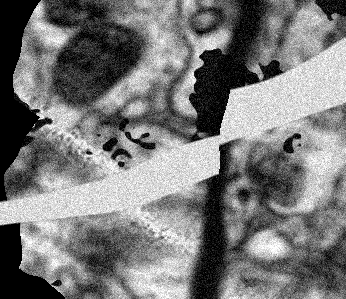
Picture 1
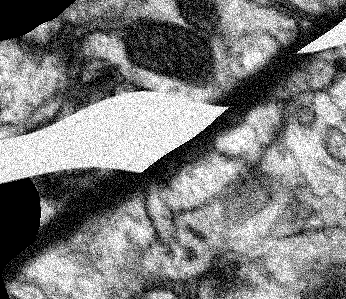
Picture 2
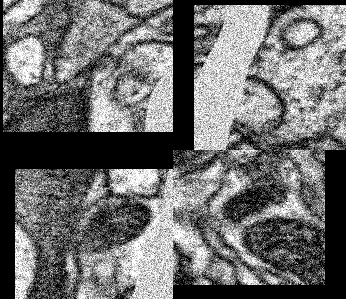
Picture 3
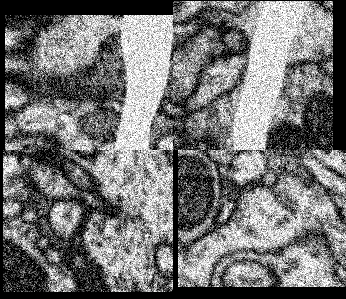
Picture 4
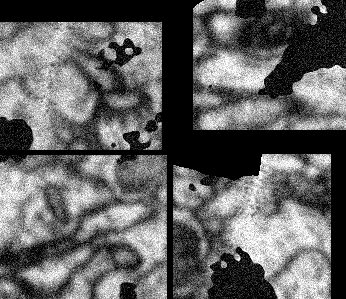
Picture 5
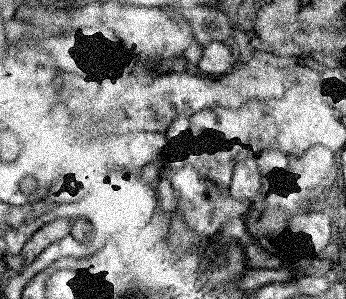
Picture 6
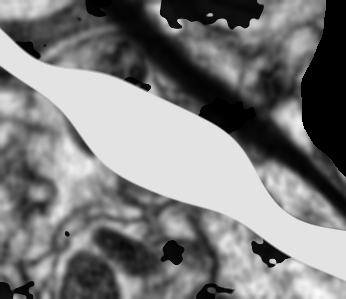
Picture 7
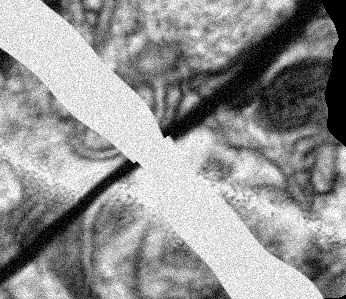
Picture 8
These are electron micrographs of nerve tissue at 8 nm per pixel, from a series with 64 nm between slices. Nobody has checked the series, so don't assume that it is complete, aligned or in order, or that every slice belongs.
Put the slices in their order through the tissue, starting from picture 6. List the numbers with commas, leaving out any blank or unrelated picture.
6, 2, 1, 5, 4, 8, 7, 3

